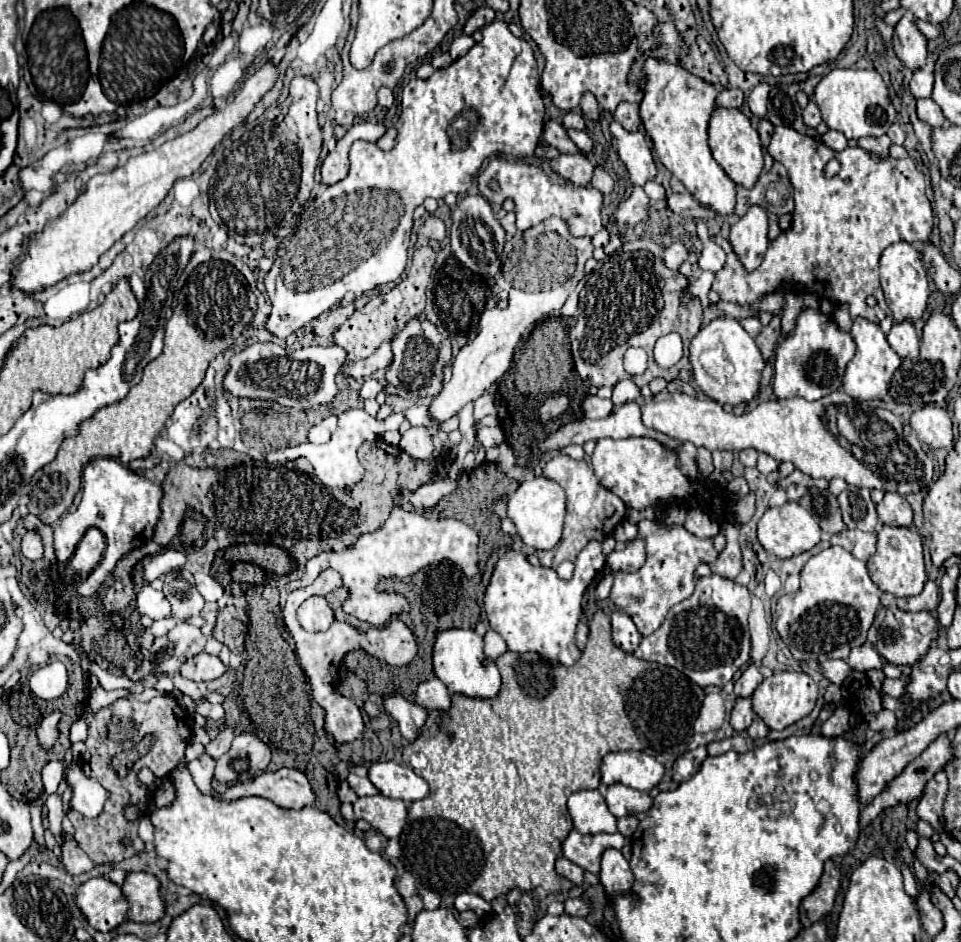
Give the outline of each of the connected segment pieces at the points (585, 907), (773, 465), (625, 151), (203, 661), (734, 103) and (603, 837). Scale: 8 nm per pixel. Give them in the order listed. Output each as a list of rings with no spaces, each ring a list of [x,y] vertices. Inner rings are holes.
[[[574,898],[574,900],[568,900],[564,902],[564,912],[570,914],[570,916],[580,916],[580,918],[586,918],[592,910],[592,904],[582,900],[582,898]]]
[[[760,454],[760,456],[758,456],[758,470],[760,470],[764,476],[768,476],[770,472],[778,470],[778,462],[776,462],[774,458],[770,458],[768,454]]]
[[[612,122],[610,130],[616,138],[618,156],[624,164],[628,164],[628,174],[632,178],[634,186],[644,186],[644,182],[654,180],[658,176],[658,168],[652,156],[652,150],[646,142],[646,136],[642,132],[626,132],[620,124]]]
[[[202,652],[202,654],[190,658],[186,664],[182,664],[180,674],[194,682],[208,682],[208,680],[220,678],[226,670],[228,670],[228,666],[222,664],[218,656],[210,656],[206,652]]]
[[[724,88],[714,102],[714,108],[740,108],[744,104],[744,92],[740,88]]]
[[[572,830],[568,838],[562,842],[562,856],[570,862],[578,864],[586,872],[598,874],[600,872],[600,858],[606,848],[620,850],[626,844],[626,838],[622,834],[580,834],[578,830]]]

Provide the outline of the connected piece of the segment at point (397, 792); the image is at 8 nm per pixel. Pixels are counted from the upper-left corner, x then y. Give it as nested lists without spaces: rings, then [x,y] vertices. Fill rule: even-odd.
[[[374,762],[370,764],[370,782],[378,788],[378,792],[386,798],[404,800],[412,804],[416,800],[424,800],[428,796],[428,784],[422,776],[416,776],[412,768],[400,766],[396,762]]]

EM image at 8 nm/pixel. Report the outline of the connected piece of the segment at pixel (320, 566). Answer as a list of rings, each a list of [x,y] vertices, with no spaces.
[[[394,508],[386,524],[378,532],[364,534],[358,542],[344,552],[322,552],[306,564],[306,574],[302,580],[288,584],[288,590],[312,584],[318,574],[327,568],[338,570],[342,574],[344,586],[350,590],[350,596],[344,604],[344,610],[358,620],[370,622],[372,626],[384,626],[388,618],[408,612],[408,600],[398,594],[382,594],[376,590],[380,578],[388,576],[408,576],[422,570],[426,564],[438,564],[440,560],[452,560],[460,566],[460,570],[474,578],[478,574],[478,536],[476,532],[452,518],[426,518],[416,512],[406,512],[402,508]]]

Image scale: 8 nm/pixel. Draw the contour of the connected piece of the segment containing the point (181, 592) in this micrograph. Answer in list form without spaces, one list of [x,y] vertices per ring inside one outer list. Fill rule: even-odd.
[[[186,568],[166,574],[164,596],[168,598],[172,606],[172,616],[178,622],[186,622],[190,616],[198,616],[204,608],[204,598],[198,594],[194,578]]]

